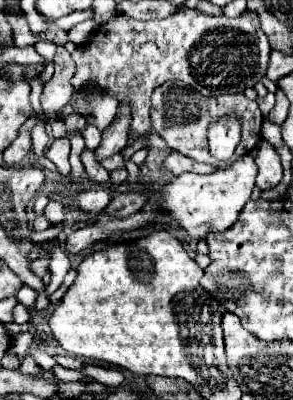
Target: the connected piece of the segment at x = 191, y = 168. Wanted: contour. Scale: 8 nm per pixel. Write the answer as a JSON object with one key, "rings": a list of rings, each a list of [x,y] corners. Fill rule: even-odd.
{"rings":[[[170,152],[170,156],[166,158],[166,168],[174,174],[174,176],[180,176],[184,172],[196,172],[196,174],[212,174],[216,172],[218,168],[212,166],[212,164],[200,164],[196,160],[190,160],[186,156],[182,156],[180,152]]]}

